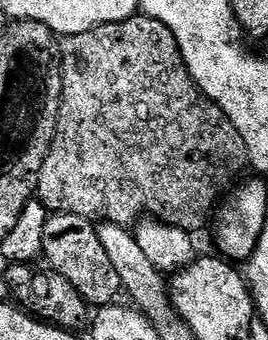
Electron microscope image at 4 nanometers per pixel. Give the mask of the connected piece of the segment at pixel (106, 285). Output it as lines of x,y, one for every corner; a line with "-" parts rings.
50,213
47,225
43,228
43,258
44,261
49,261
46,263
51,269
59,272
59,276
65,277
79,291
79,296
83,296
83,300
88,302
90,307
100,308
118,301
117,294
122,293
119,272
115,272
115,267
111,265
107,251
103,249
103,244
99,244
97,226
90,219
74,214

